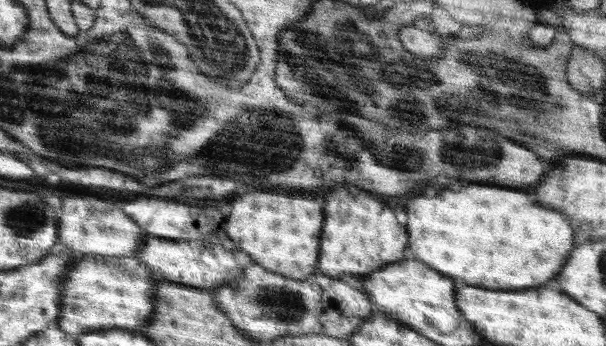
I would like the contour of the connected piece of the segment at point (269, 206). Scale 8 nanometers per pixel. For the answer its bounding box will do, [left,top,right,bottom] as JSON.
[224,191,324,279]

